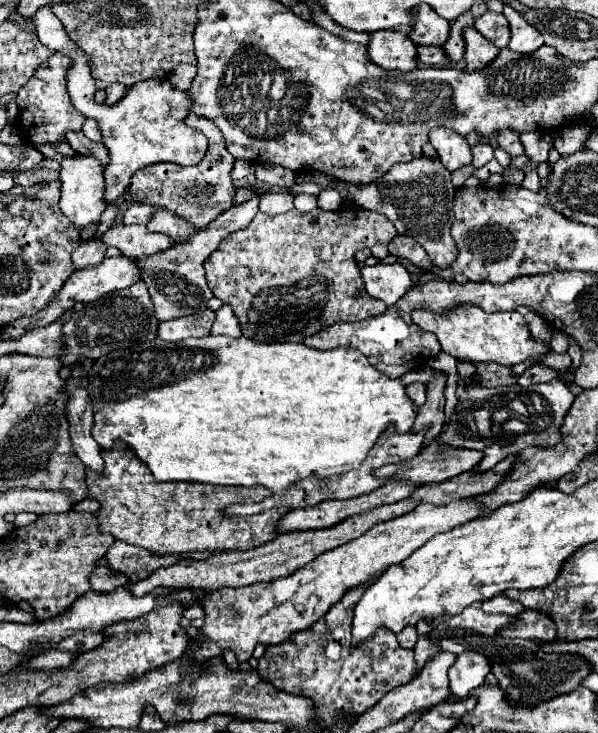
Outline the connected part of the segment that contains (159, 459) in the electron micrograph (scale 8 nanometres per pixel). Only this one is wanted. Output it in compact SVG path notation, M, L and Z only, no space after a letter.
M206 336L206 338L188 338L180 342L164 342L160 338L148 342L146 346L132 346L124 350L114 350L98 358L88 372L90 380L90 400L94 404L94 428L92 438L104 448L112 450L116 442L128 444L132 454L150 466L152 474L160 482L202 482L202 484L220 484L220 486L266 486L272 492L280 492L286 486L292 486L296 480L308 476L332 476L342 474L352 468L358 468L368 456L370 448L378 436L388 428L396 426L402 432L408 432L416 418L416 406L406 396L404 386L398 380L392 380L380 374L358 350L314 350L304 344L258 344L250 338L228 338L228 336Z

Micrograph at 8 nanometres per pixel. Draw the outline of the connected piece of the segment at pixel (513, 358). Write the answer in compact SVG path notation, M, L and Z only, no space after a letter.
M464 306L464 308L456 308L448 314L432 314L426 310L414 310L412 320L422 330L436 334L438 342L442 344L442 352L450 354L456 360L496 362L502 366L522 364L526 360L532 360L534 364L542 364L542 358L550 352L548 342L538 342L532 338L530 328L520 312L486 314L480 308Z

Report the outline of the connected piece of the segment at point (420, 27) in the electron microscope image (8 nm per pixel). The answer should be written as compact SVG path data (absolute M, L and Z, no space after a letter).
M420 6L418 18L414 22L414 30L410 32L410 38L416 44L426 44L426 46L444 46L448 36L450 36L450 22L440 18L432 6Z

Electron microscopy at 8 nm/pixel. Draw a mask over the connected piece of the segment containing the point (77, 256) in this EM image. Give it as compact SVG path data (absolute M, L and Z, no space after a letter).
M90 240L90 242L80 244L80 246L72 252L74 270L82 270L82 268L88 268L88 266L100 264L102 258L104 258L104 250L106 250L106 244L104 244L104 242Z

